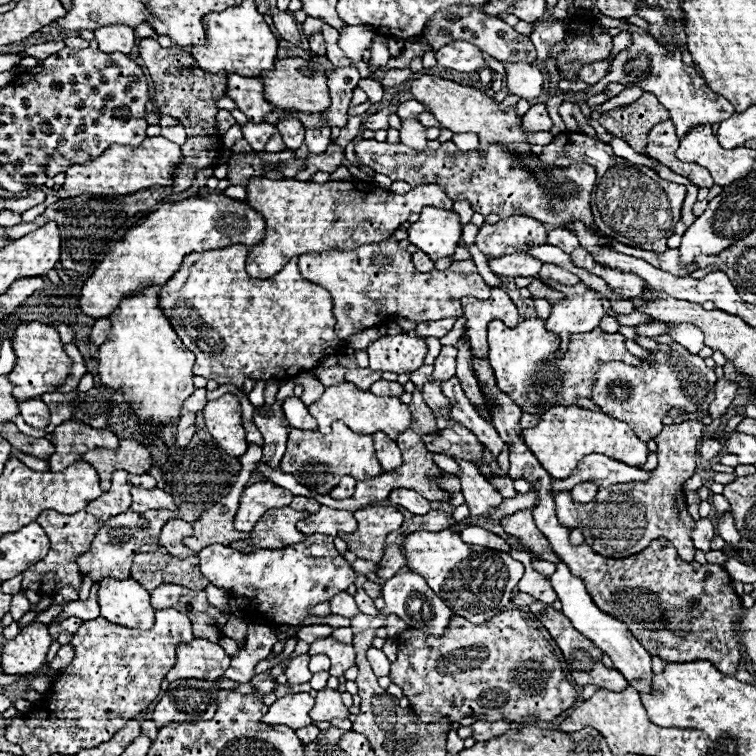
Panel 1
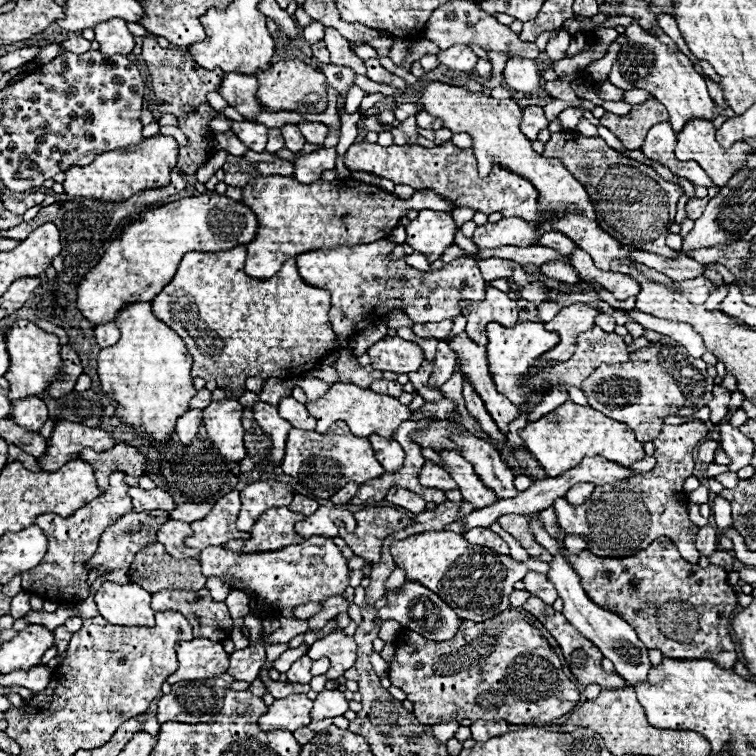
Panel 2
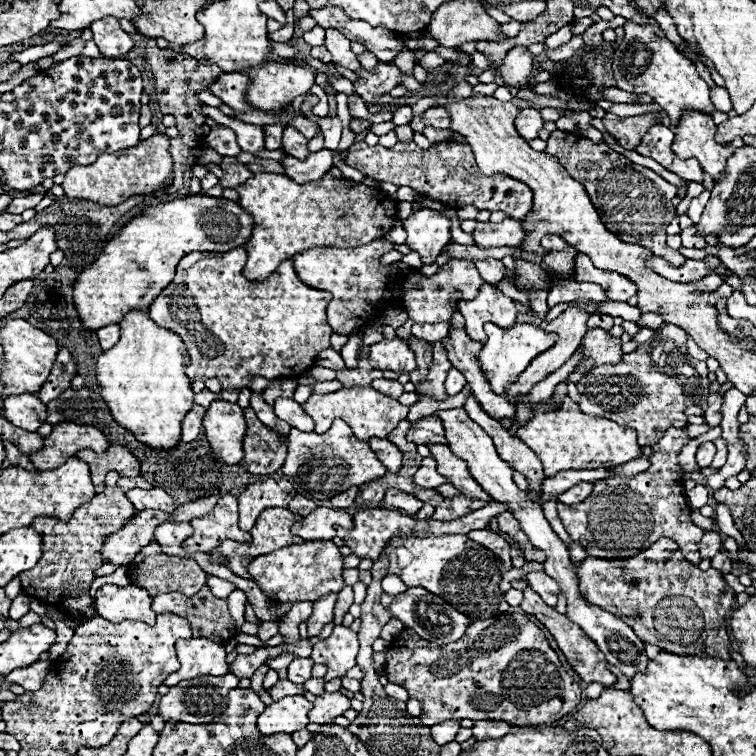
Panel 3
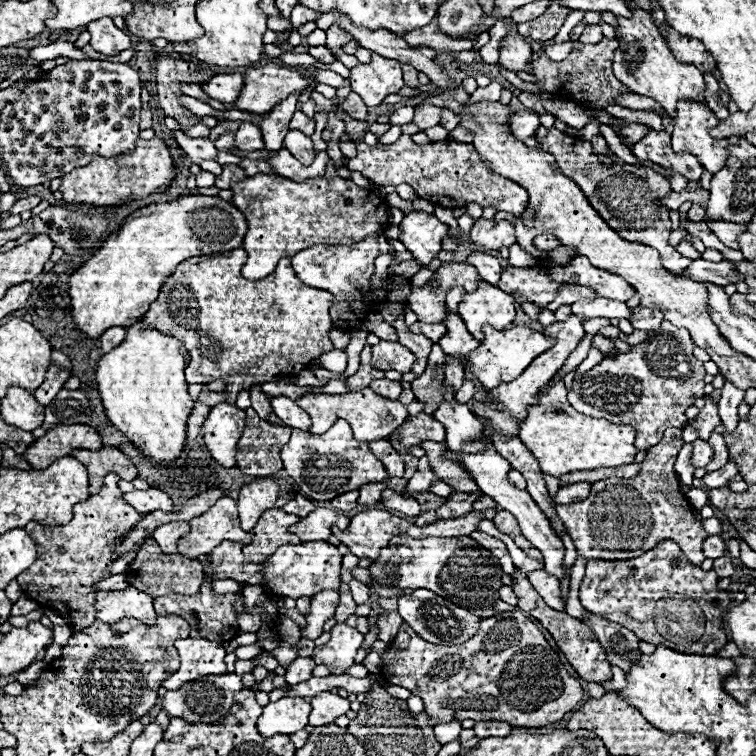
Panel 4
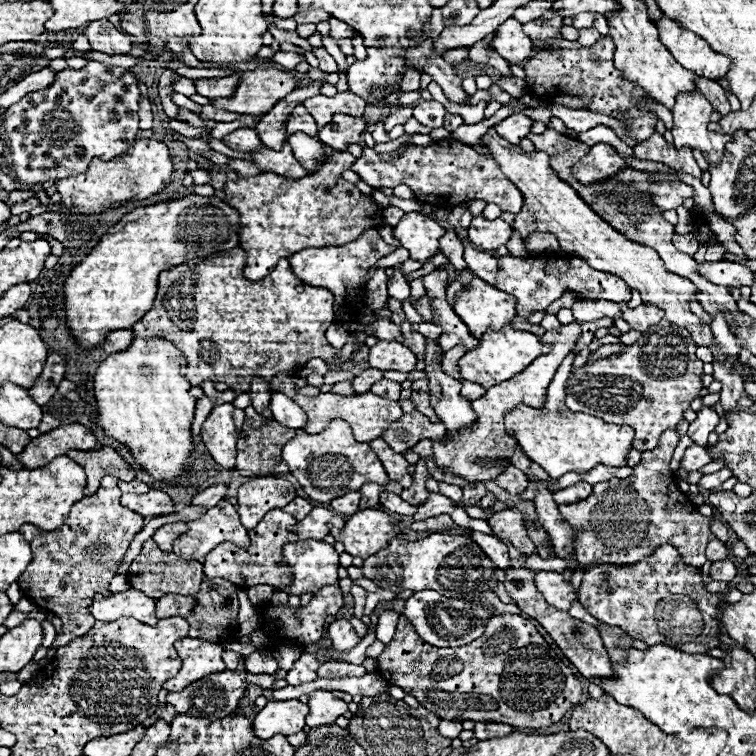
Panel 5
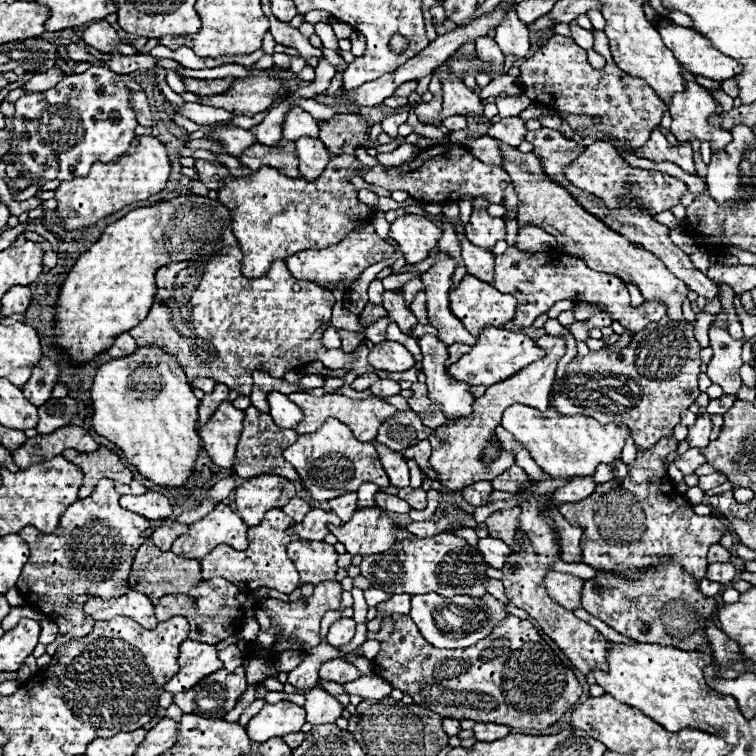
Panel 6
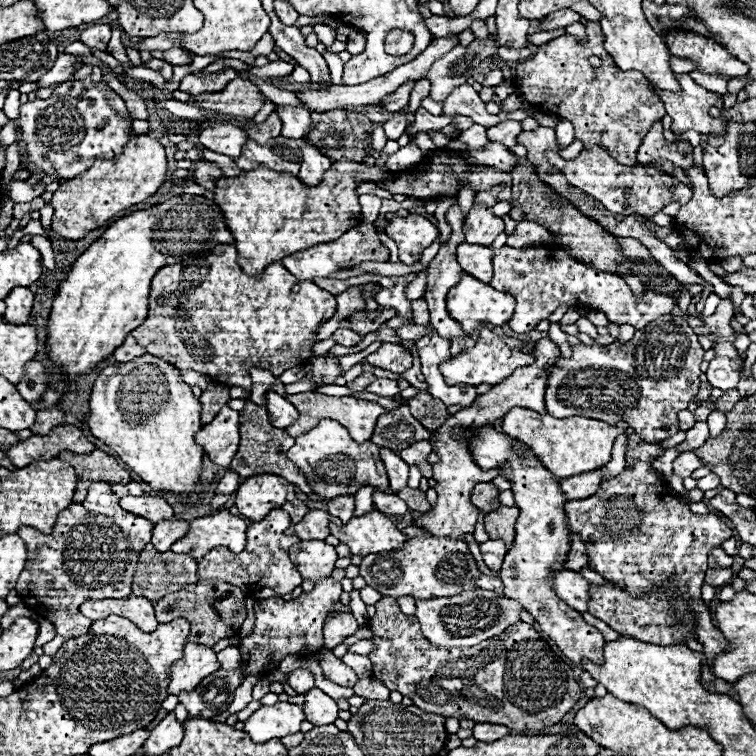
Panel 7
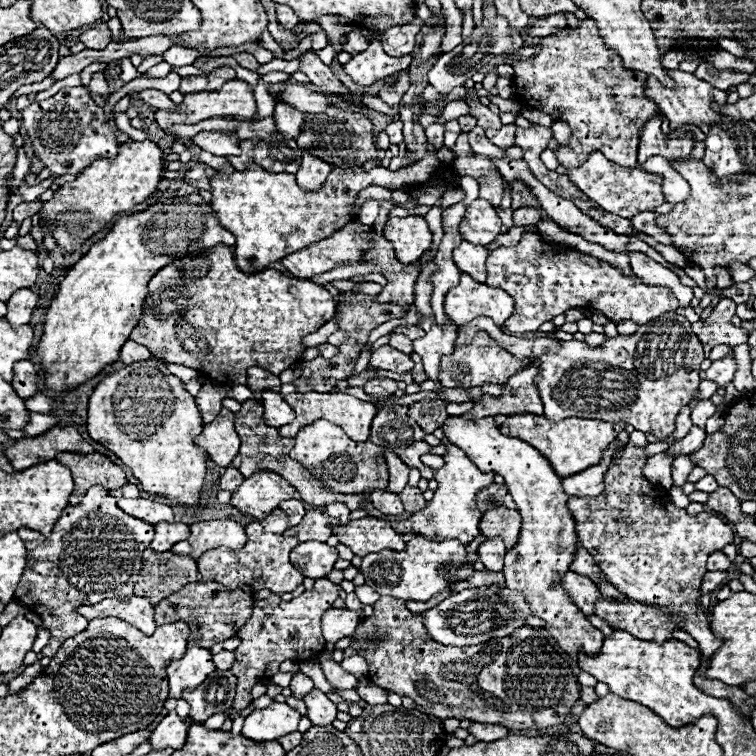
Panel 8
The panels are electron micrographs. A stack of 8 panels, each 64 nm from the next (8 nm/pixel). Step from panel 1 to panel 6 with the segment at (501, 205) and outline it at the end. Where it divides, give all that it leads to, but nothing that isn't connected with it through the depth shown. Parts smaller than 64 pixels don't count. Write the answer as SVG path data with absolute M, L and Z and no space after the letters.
M452 142L420 150L414 158L402 162L400 166L378 164L372 168L360 168L358 174L372 186L382 186L390 192L406 190L414 200L420 202L450 204L450 202L458 202L462 196L470 196L470 198L482 196L492 204L502 204L506 210L518 208L518 196L514 192L510 176L502 170L502 166L484 164L478 158L474 158L470 150L458 148L458 144Z

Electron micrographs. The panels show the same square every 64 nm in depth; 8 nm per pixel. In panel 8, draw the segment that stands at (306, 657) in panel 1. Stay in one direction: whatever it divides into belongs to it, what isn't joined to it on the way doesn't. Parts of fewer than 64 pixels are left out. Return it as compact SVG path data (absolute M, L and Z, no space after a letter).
M296 672L296 674L292 676L290 690L292 690L292 694L294 694L294 696L302 698L302 696L306 696L306 692L310 692L310 688L314 688L312 680L310 680L308 676L304 676L302 672Z

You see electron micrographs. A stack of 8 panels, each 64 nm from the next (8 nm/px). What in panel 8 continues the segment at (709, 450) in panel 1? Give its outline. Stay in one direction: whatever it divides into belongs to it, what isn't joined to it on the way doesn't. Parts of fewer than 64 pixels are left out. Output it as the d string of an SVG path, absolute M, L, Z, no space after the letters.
M682 454L682 456L676 456L674 462L672 462L672 478L674 478L674 484L676 486L682 486L688 478L688 474L696 468L696 464L690 460L688 454Z

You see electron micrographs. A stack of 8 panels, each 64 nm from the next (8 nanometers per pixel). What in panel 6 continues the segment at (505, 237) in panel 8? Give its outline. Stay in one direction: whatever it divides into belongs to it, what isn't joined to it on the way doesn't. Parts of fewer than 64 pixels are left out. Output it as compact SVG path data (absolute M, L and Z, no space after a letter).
M520 228L518 234L518 244L520 250L526 252L544 252L548 248L556 248L556 238L550 236L548 232L542 232L542 228Z

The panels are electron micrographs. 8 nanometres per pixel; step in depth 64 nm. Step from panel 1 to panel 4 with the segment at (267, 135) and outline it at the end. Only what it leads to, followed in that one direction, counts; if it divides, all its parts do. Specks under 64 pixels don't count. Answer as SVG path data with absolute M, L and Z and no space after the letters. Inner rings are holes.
M184 96L182 102L186 104L186 108L192 108L192 112L198 114L198 116L216 116L216 110L212 106L208 106L204 102L198 102L198 100L190 98L190 96ZM242 122L240 128L236 130L236 140L234 146L244 150L244 152L254 152L254 150L262 150L264 142L262 142L262 132L256 124L248 124Z

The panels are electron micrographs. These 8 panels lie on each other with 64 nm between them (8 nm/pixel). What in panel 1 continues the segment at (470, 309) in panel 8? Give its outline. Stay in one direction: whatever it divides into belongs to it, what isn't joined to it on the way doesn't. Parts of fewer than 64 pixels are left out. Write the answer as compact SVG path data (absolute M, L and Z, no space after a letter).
M492 288L492 296L488 300L462 300L464 318L466 318L466 334L472 346L472 354L476 358L486 358L486 328L490 320L502 320L509 328L516 327L520 316L514 302L500 288Z

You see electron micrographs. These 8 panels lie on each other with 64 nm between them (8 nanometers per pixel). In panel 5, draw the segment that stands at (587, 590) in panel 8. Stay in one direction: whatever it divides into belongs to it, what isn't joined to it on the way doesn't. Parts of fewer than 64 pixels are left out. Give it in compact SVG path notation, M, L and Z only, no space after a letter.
M536 572L534 574L534 584L536 588L542 592L542 596L546 598L546 602L558 610L568 610L572 600L576 598L570 582L566 582L562 578L562 574L558 572Z

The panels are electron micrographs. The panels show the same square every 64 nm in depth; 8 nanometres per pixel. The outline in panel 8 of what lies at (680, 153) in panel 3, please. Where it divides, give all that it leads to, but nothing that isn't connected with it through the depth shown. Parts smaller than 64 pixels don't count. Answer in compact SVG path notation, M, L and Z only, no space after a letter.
M670 70L670 78L676 82L676 88L674 90L666 90L666 87L660 83L656 77L648 76L646 97L652 98L658 106L660 106L660 112L670 120L670 126L672 130L676 128L682 128L682 126L702 126L702 124L708 124L708 126L714 126L720 122L720 114L712 112L710 104L716 100L720 106L726 104L726 92L722 90L716 90L714 86L710 86L708 82L704 80L698 80L694 74L690 72L680 72L680 70Z

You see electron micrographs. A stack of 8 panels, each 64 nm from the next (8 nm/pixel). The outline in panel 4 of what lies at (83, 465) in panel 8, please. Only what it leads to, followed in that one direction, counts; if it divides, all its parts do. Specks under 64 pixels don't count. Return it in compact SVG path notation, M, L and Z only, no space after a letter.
M104 446L98 452L74 450L72 456L78 458L88 468L88 474L90 474L90 488L88 490L90 490L90 494L100 492L102 480L108 472L116 472L122 480L134 480L138 476L132 460L122 450L112 448L112 446Z

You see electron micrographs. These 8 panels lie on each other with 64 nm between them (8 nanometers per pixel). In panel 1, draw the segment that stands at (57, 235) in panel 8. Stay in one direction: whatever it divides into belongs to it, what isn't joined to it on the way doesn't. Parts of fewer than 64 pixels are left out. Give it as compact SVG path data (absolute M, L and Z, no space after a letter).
M152 136L146 138L144 144L140 144L138 148L110 146L90 164L70 166L66 170L66 182L62 184L62 188L66 190L68 196L80 196L86 192L102 196L118 196L146 190L152 186L172 186L178 162L180 162L180 146L162 136Z

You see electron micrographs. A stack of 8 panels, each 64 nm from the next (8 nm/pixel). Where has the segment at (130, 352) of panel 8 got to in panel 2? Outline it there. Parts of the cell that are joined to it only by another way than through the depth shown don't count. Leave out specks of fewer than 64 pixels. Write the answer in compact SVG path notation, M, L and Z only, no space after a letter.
M114 322L100 324L100 326L96 326L94 332L96 332L96 342L98 342L102 348L118 342L118 328L116 328Z

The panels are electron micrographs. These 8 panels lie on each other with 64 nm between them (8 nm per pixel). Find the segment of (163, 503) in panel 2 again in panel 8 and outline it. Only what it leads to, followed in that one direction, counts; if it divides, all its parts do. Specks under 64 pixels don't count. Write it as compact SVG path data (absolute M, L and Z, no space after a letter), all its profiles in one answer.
M120 498L118 506L130 514L130 516L138 516L140 520L146 520L148 524L158 524L158 522L174 522L174 514L172 508L148 498Z

